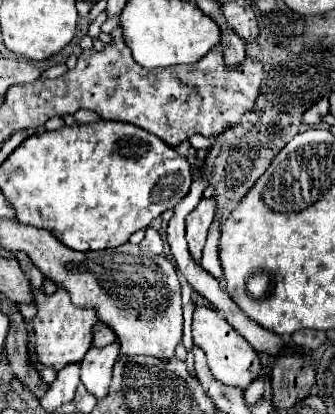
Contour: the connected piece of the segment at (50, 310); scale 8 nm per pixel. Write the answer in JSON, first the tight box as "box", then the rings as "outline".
{"box":[33,287,99,371],"outline":[[[57,287],[57,291],[53,295],[47,295],[45,291],[35,291],[35,305],[39,309],[37,317],[33,319],[33,329],[35,329],[35,351],[39,355],[39,363],[43,365],[51,365],[57,371],[63,369],[69,363],[79,363],[87,349],[91,347],[91,327],[95,327],[95,323],[99,319],[95,319],[95,311],[91,309],[81,309],[75,307],[69,301],[67,291],[63,291],[63,287]]]}

